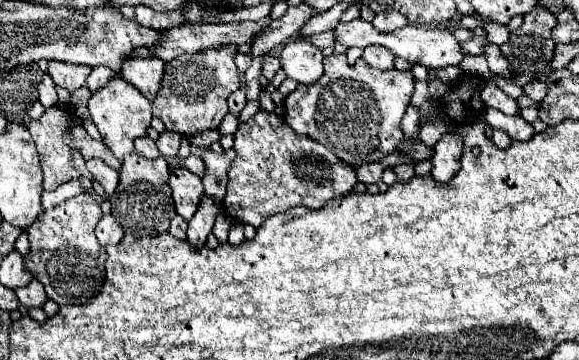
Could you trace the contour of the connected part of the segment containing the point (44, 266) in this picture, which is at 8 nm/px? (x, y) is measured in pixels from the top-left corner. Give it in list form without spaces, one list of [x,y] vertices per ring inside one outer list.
[[[80,193],[78,197],[62,201],[52,211],[44,211],[26,231],[30,253],[24,257],[24,265],[30,269],[34,279],[44,285],[48,299],[58,305],[84,303],[102,287],[106,251],[98,245],[94,235],[94,227],[100,217],[100,205],[96,205],[88,193]]]

